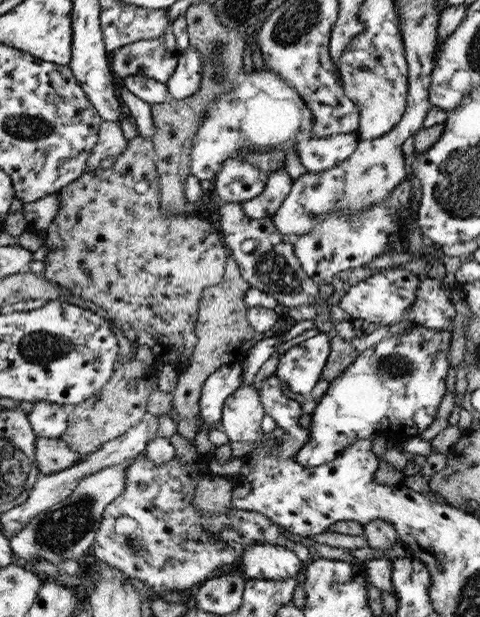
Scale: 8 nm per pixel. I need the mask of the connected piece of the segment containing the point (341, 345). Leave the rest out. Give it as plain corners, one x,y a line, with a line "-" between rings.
331,337
331,351
327,358
325,367
317,385
310,391
312,398
319,403
325,392
329,389
330,383
339,377
355,361
358,352
350,340
339,337

